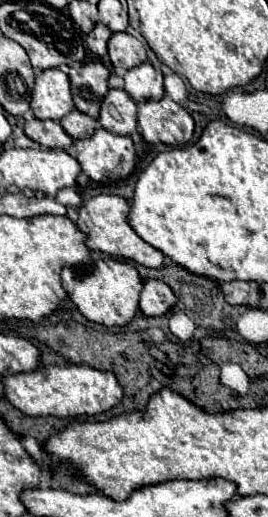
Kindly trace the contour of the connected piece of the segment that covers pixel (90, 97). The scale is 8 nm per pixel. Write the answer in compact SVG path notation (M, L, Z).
M79 63L69 67L69 79L71 79L71 95L75 101L77 111L97 119L101 101L105 93L109 91L107 87L107 77L109 71L105 69L103 63Z

